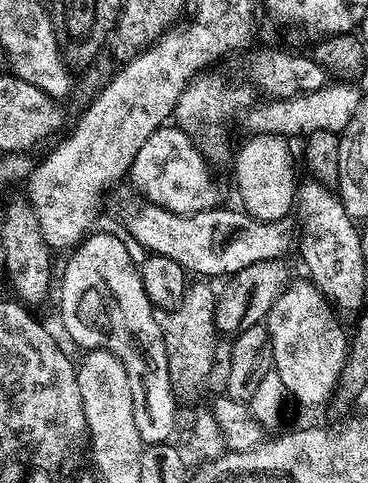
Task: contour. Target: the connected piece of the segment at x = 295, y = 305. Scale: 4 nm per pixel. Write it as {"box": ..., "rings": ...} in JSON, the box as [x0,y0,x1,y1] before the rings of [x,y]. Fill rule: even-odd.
{"box":[266,279,350,404],"rings":[[[307,279],[289,283],[280,297],[274,302],[266,317],[268,330],[268,342],[270,345],[270,360],[274,365],[274,371],[284,383],[287,395],[293,400],[301,400],[304,404],[320,404],[331,397],[339,382],[339,374],[343,368],[349,352],[350,336],[340,325],[340,320],[331,312],[328,297],[320,293],[319,288]]]}

